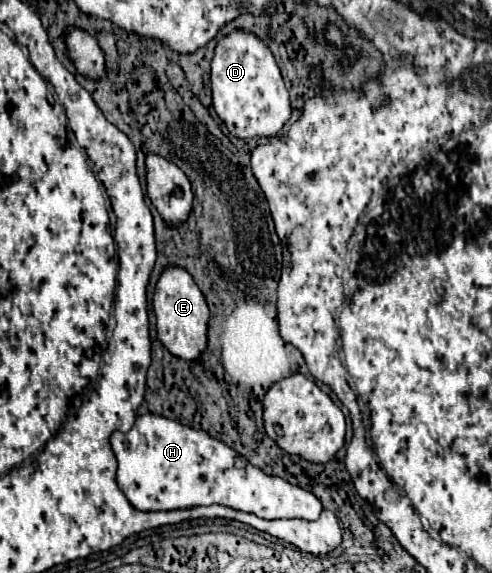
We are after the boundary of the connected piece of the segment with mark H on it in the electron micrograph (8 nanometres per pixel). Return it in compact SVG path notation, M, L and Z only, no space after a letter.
M140 415L136 417L134 427L130 433L120 433L114 431L110 437L112 451L118 459L118 487L126 495L126 499L140 511L172 511L172 509L182 509L182 507L196 507L196 505L212 505L220 503L238 511L250 511L262 519L308 519L314 521L322 513L322 503L318 497L314 497L310 491L292 485L276 475L266 475L260 467L248 465L248 469L236 469L234 467L234 457L236 451L228 447L226 443L218 441L216 437L208 435L202 429L192 429L186 427L178 421L166 419L162 415Z

